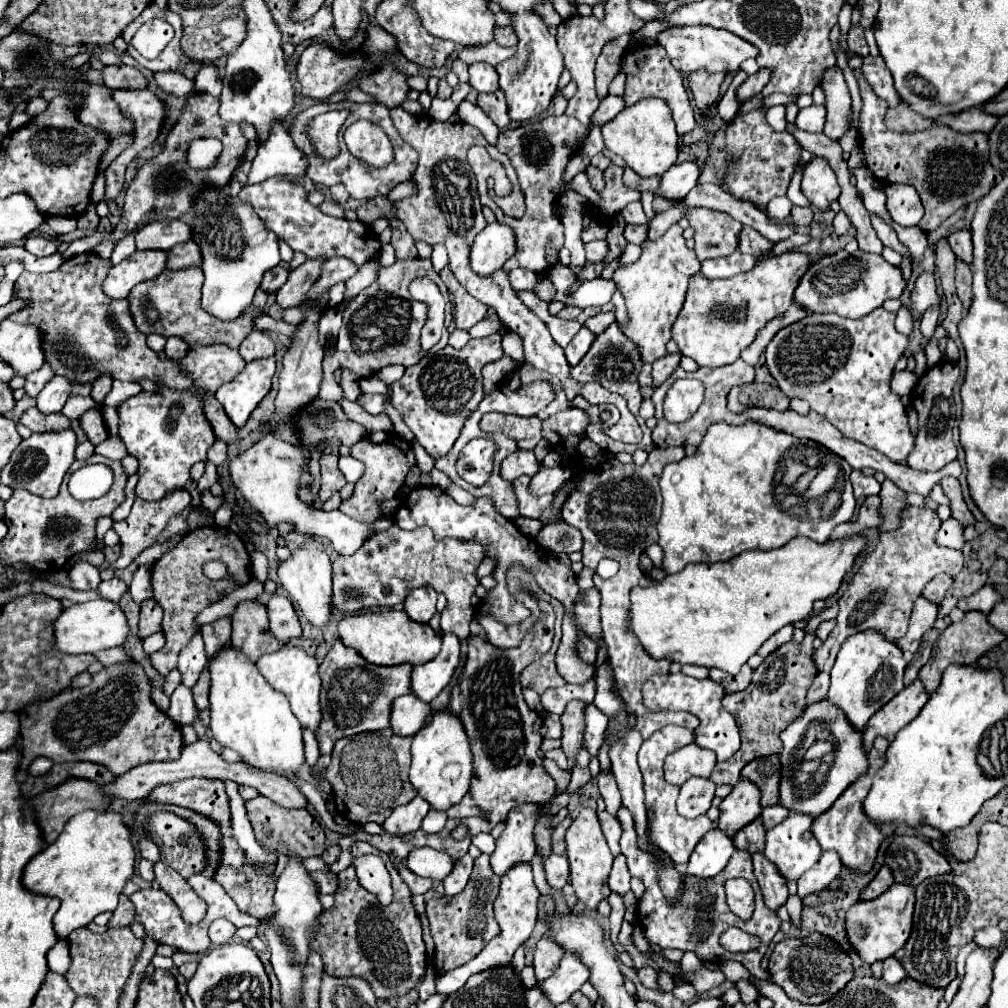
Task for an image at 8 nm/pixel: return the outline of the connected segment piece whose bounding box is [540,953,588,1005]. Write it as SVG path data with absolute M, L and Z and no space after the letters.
M566 953L560 961L560 967L552 977L540 983L540 991L548 997L552 1005L560 1005L570 999L574 991L578 991L588 981L588 971L584 971L584 965L572 957L572 953Z

